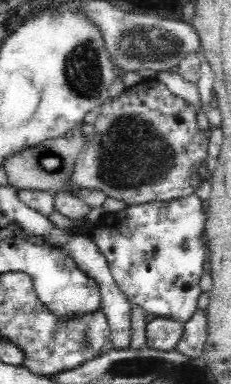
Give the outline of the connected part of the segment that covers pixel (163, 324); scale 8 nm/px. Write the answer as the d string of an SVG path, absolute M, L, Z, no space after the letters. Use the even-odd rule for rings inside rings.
M164 317L154 318L145 328L146 346L157 350L174 350L184 331L185 324L180 321Z

